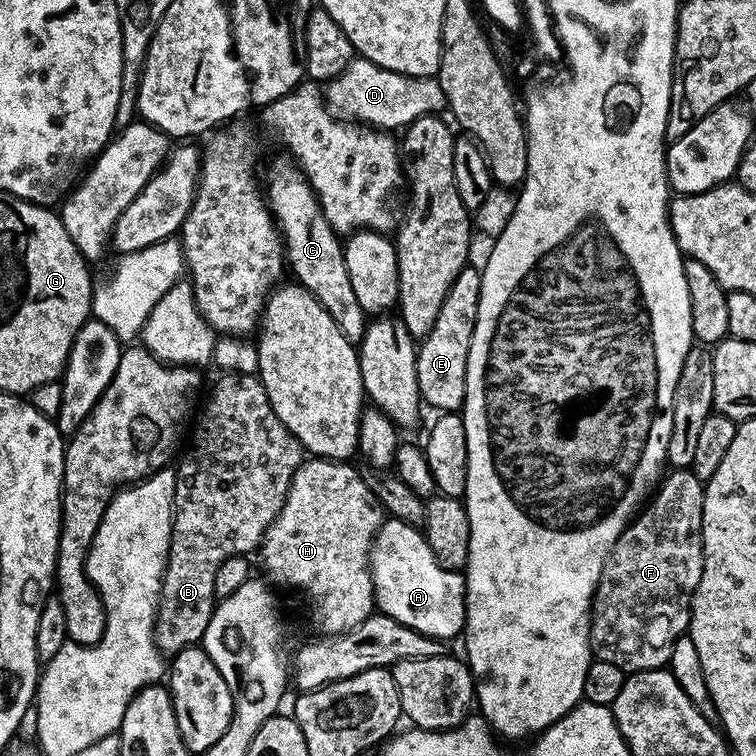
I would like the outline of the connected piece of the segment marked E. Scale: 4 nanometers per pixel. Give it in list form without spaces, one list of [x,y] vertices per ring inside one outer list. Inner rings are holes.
[[[466,266],[457,276],[452,289],[446,294],[442,308],[438,310],[437,321],[434,322],[427,336],[419,341],[416,349],[416,377],[421,401],[437,413],[459,413],[464,406],[466,394],[466,362],[470,342],[474,334],[474,322],[478,314],[478,298],[480,297],[479,267]]]

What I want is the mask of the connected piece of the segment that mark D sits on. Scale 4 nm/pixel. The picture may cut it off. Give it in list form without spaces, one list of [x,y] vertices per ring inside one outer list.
[[[355,57],[324,90],[325,107],[336,119],[356,121],[377,130],[407,127],[418,117],[439,115],[447,109],[445,94],[437,77],[406,76]]]

